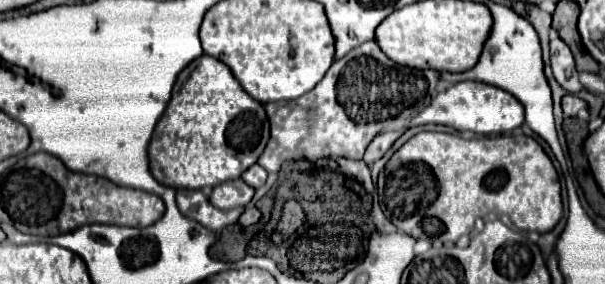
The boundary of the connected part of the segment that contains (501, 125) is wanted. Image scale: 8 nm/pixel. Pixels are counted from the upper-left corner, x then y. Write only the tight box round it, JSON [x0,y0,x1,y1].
[419,81,525,135]

